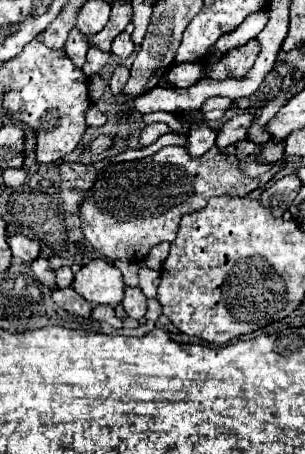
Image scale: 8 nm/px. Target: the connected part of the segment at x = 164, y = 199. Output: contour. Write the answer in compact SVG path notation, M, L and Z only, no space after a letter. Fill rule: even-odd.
M165 146L153 156L133 162L109 164L97 174L87 198L79 204L81 230L87 242L107 260L141 262L149 250L161 242L173 242L183 214L201 210L211 196L245 196L255 188L263 188L281 164L275 164L259 178L247 178L237 168L233 154L221 154L213 146L205 156L193 158L183 146Z

